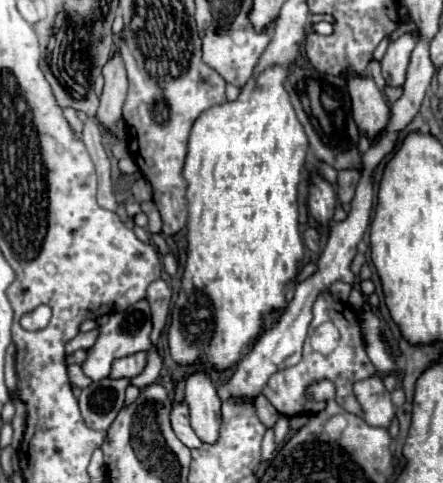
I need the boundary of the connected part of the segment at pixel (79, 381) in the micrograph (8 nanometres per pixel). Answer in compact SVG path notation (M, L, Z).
M76 363L68 367L68 377L70 377L70 381L72 381L72 385L75 387L84 388L92 383L92 381L84 375L81 365L76 365Z

